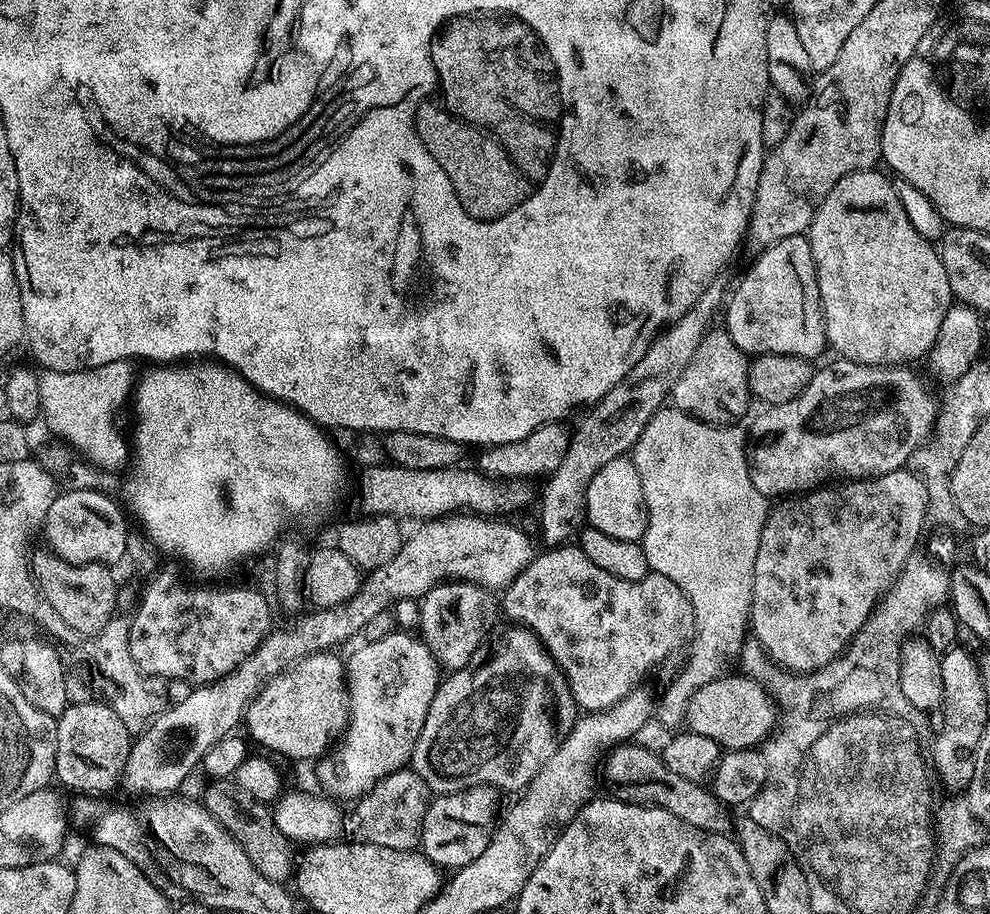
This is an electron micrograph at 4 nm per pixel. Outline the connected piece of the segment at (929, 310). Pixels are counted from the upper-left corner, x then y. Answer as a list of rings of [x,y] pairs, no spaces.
[[[880,170],[851,172],[849,176],[842,178],[838,186],[834,186],[834,190],[830,190],[830,194],[826,194],[826,198],[818,206],[806,235],[812,247],[812,261],[816,267],[820,304],[824,307],[824,329],[828,335],[831,351],[836,351],[836,354],[843,359],[856,360],[860,364],[900,366],[903,360],[916,360],[919,356],[927,357],[931,353],[932,346],[938,338],[938,330],[942,326],[942,318],[946,318],[946,310],[954,303],[954,297],[950,290],[950,282],[946,279],[946,269],[942,267],[942,258],[937,245],[931,240],[922,238],[922,234],[914,230],[910,218],[906,218],[906,210],[902,210],[902,202],[898,202],[895,183],[891,179],[888,181],[889,177],[881,172]]]

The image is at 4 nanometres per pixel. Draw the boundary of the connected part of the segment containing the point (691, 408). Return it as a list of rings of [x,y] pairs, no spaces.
[[[713,326],[698,342],[694,358],[690,358],[686,370],[678,374],[670,393],[671,403],[680,412],[685,412],[695,420],[705,420],[707,424],[731,425],[739,416],[748,412],[748,365],[749,357],[730,338],[727,327]]]

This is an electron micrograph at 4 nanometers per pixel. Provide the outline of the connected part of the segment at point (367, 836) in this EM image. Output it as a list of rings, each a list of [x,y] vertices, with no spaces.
[[[401,770],[382,778],[369,792],[355,801],[356,809],[350,816],[350,828],[365,844],[384,846],[399,852],[413,851],[419,845],[420,831],[424,828],[426,810],[430,803],[428,783],[416,772]]]

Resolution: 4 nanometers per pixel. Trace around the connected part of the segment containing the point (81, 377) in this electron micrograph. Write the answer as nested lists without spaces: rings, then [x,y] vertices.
[[[127,360],[110,362],[98,368],[88,368],[82,371],[50,371],[41,373],[39,389],[42,395],[41,415],[45,420],[47,428],[53,433],[52,436],[66,442],[93,464],[104,470],[120,472],[127,464],[129,465],[132,450],[128,441],[122,438],[121,434],[114,429],[114,410],[128,396],[131,395],[136,382],[136,373],[132,370],[133,363]]]

